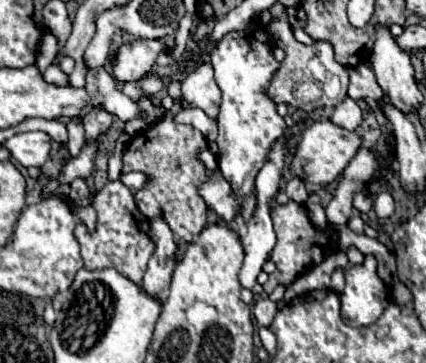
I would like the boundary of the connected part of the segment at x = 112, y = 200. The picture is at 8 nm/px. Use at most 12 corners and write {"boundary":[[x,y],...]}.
{"boundary":[[118,180],[96,192],[96,230],[76,228],[84,268],[140,284],[152,242]]}

